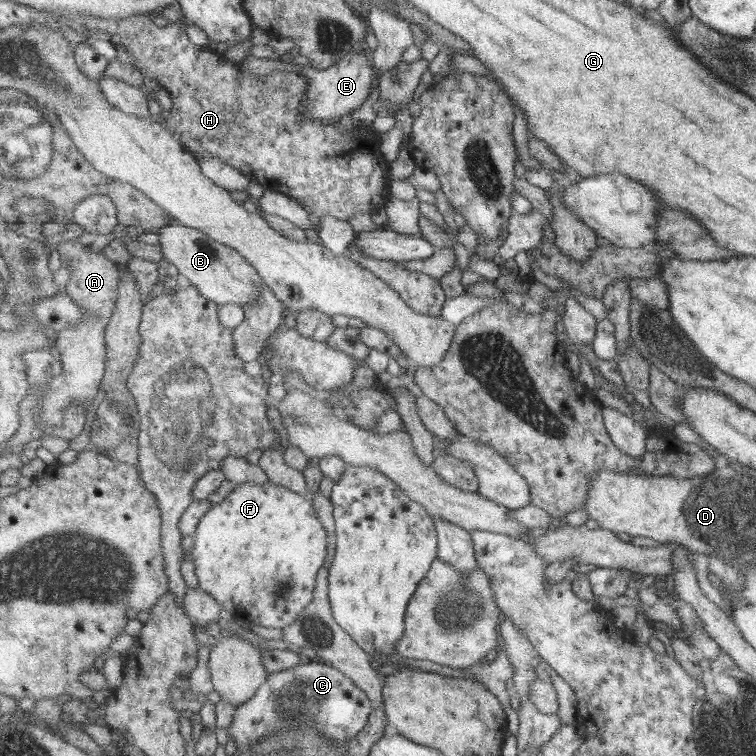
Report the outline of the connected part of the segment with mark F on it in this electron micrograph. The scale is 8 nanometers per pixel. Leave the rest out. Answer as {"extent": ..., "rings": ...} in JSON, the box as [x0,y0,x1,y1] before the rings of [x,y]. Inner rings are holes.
{"extent":[191,481,329,628],"rings":[[[272,481],[267,484],[245,482],[235,486],[223,501],[207,512],[193,536],[191,553],[199,587],[221,604],[228,617],[240,616],[267,628],[285,628],[293,624],[314,599],[319,571],[328,558],[328,541],[329,533],[319,521],[311,497]]]}

